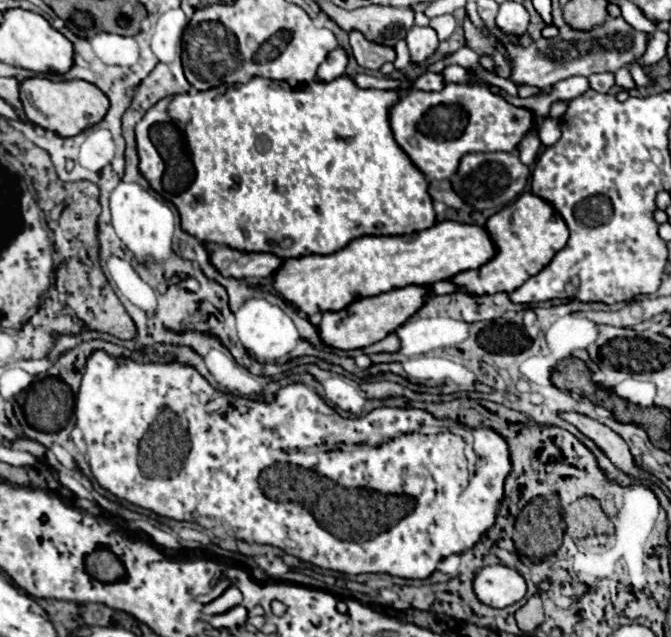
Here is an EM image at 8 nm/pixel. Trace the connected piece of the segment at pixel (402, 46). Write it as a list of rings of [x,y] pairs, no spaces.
[[[400,39],[400,43],[396,43],[396,61],[394,61],[396,69],[402,71],[410,65],[410,55],[408,55],[408,45],[404,39]]]

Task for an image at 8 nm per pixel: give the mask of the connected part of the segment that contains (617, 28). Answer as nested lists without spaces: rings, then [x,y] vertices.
[[[608,17],[602,25],[596,25],[592,31],[576,31],[568,25],[552,37],[552,39],[538,39],[528,47],[514,47],[508,45],[508,61],[512,65],[512,81],[536,85],[538,89],[546,89],[562,79],[574,77],[574,75],[592,75],[592,73],[614,73],[620,67],[640,61],[646,47],[648,47],[650,35],[644,31],[636,31],[630,27],[622,17]]]

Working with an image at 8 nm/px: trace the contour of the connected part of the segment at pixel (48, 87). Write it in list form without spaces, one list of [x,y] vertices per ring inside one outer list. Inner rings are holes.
[[[32,77],[20,85],[20,99],[26,117],[44,129],[50,129],[62,137],[74,137],[90,125],[96,125],[108,113],[108,97],[92,83],[82,79],[50,81],[46,77]]]

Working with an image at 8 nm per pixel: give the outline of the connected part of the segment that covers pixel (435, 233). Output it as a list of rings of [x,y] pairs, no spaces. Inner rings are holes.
[[[440,221],[424,231],[414,231],[408,235],[364,235],[348,243],[344,249],[330,253],[330,255],[306,255],[298,259],[288,259],[274,275],[274,287],[278,293],[292,303],[296,309],[304,311],[308,317],[312,317],[316,311],[340,311],[346,305],[360,297],[372,297],[386,293],[396,287],[406,285],[432,285],[442,279],[450,279],[462,271],[478,269],[484,263],[488,263],[496,255],[496,245],[482,225],[470,225],[470,223],[458,223],[458,221]]]

